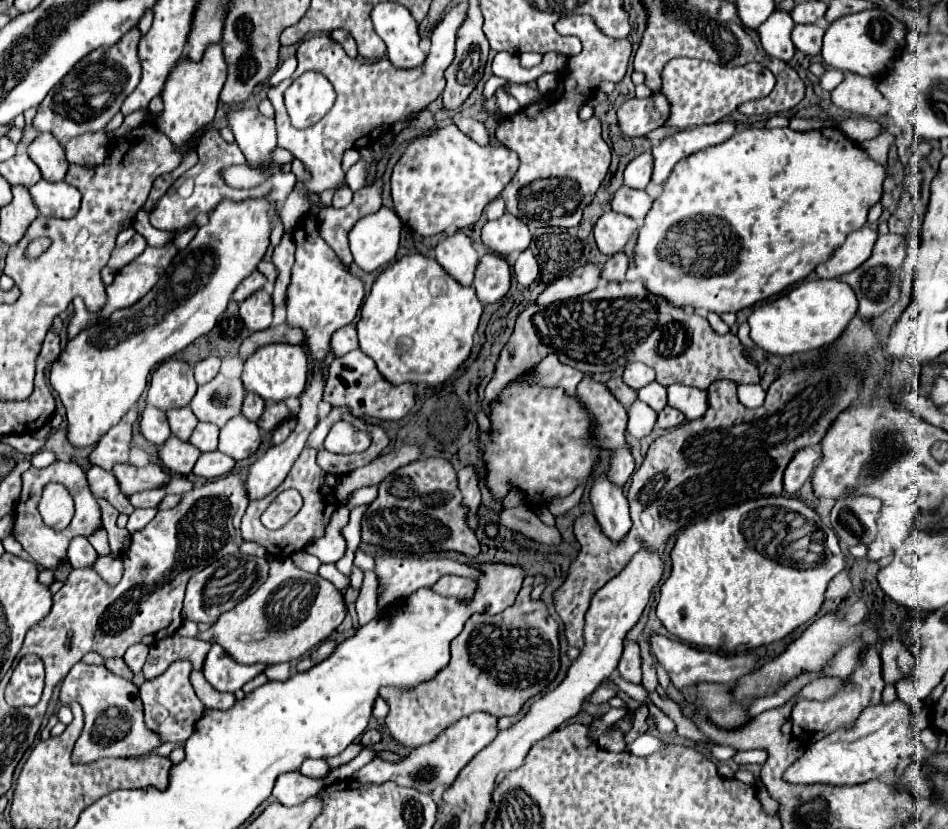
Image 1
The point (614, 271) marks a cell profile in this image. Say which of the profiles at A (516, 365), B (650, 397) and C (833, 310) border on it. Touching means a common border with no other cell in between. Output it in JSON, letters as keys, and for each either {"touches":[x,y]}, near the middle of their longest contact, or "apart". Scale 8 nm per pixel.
{"A":{"touches":[613,281]},"B":"apart","C":"apart"}

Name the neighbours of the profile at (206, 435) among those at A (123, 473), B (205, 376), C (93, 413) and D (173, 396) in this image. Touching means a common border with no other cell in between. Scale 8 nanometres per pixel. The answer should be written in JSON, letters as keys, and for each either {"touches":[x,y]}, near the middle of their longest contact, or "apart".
{"A":"apart","B":"apart","C":"apart","D":"apart"}

